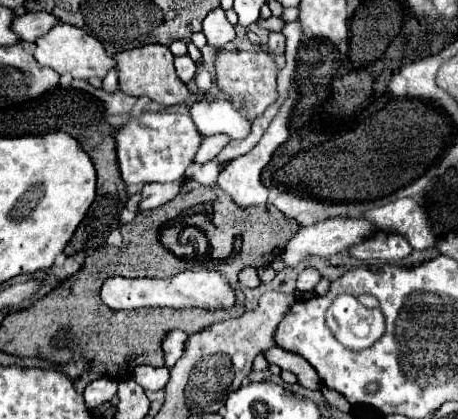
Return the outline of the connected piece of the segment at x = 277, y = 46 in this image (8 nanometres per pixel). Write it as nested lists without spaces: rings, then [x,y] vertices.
[[[270,33],[268,51],[274,53],[274,55],[284,55],[284,37],[282,37],[282,33]]]

